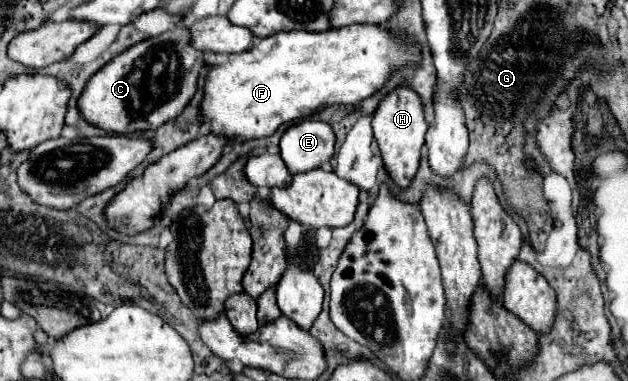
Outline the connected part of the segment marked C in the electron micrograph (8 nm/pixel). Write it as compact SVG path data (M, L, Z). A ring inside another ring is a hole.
M179 22L173 30L153 36L145 42L139 42L127 48L123 54L115 56L109 64L105 64L87 82L83 94L77 100L77 108L89 124L111 134L131 134L131 132L145 132L151 128L159 128L167 120L173 120L175 116L179 116L185 104L193 98L195 88L197 88L197 76L203 66L201 56L203 52L197 52L195 48L189 46L189 30L185 28L183 22Z

